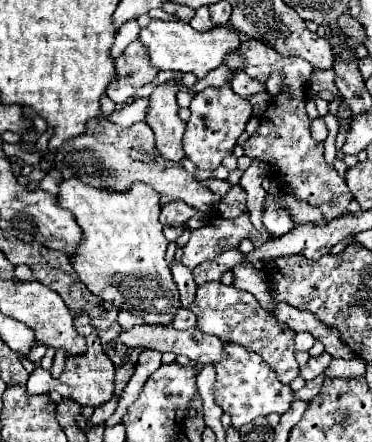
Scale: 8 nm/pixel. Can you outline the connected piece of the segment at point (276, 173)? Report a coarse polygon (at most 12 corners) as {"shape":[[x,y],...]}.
{"shape":[[248,38],[244,72],[282,92],[244,142],[280,190],[346,212],[354,194],[310,136],[306,86],[314,68]]}

